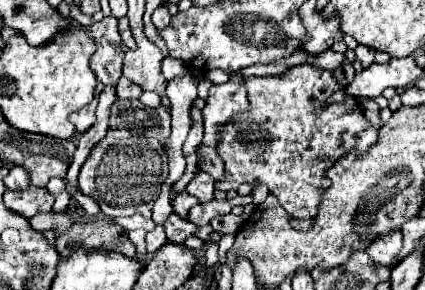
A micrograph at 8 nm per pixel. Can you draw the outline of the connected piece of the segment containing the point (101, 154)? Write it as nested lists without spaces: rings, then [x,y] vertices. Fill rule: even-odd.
[[[109,129],[91,149],[81,167],[77,185],[83,195],[89,195],[99,203],[101,213],[107,217],[129,217],[133,213],[151,217],[153,203],[159,199],[167,173],[167,153],[157,139],[133,135],[129,129]]]

